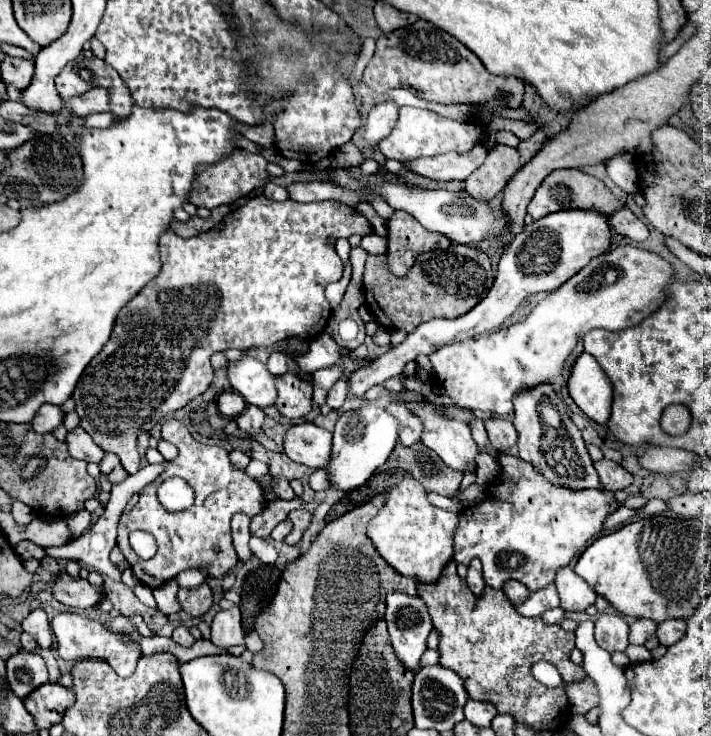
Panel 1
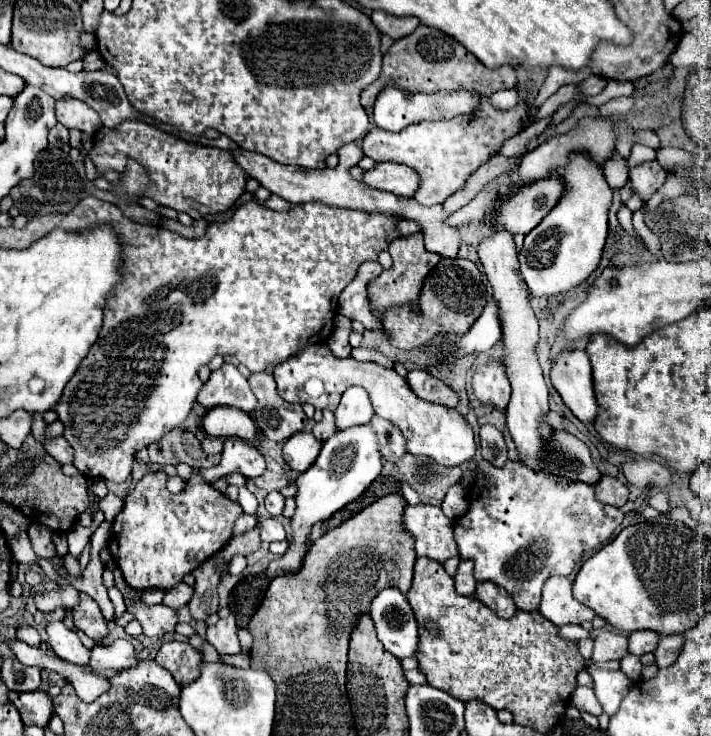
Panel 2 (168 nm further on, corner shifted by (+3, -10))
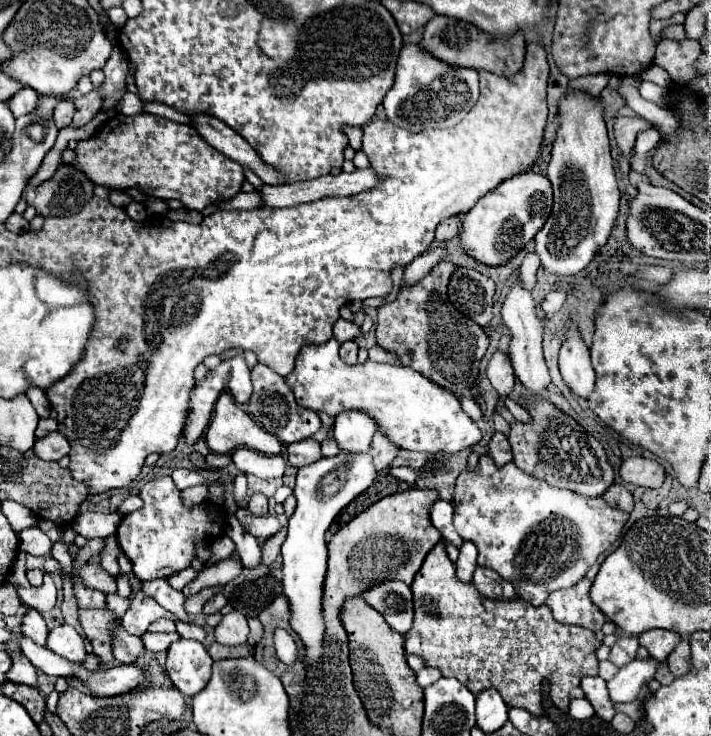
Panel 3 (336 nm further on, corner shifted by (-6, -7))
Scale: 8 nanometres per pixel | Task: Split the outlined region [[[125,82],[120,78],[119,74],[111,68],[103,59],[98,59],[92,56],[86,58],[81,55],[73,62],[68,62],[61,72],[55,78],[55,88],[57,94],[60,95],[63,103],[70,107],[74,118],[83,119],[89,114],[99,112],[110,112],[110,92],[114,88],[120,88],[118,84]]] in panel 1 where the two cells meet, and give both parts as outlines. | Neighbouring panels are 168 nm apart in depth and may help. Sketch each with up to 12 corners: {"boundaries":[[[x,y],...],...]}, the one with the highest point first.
{"boundaries":[[[81,55],[55,78],[63,103],[125,82],[103,59]],[[103,86],[65,103],[74,118],[110,112],[110,92]]]}

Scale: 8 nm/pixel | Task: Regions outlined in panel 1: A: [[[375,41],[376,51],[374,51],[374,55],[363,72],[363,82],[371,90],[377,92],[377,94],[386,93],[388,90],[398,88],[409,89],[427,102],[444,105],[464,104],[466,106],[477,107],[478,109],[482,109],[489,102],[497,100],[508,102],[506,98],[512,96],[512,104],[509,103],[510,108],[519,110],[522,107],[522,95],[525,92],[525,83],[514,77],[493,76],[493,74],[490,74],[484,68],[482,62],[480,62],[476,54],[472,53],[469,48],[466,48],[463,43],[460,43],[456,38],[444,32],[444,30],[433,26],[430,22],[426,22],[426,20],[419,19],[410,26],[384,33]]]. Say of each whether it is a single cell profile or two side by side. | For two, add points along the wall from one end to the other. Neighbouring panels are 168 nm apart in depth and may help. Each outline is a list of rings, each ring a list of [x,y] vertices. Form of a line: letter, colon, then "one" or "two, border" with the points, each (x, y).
A: one

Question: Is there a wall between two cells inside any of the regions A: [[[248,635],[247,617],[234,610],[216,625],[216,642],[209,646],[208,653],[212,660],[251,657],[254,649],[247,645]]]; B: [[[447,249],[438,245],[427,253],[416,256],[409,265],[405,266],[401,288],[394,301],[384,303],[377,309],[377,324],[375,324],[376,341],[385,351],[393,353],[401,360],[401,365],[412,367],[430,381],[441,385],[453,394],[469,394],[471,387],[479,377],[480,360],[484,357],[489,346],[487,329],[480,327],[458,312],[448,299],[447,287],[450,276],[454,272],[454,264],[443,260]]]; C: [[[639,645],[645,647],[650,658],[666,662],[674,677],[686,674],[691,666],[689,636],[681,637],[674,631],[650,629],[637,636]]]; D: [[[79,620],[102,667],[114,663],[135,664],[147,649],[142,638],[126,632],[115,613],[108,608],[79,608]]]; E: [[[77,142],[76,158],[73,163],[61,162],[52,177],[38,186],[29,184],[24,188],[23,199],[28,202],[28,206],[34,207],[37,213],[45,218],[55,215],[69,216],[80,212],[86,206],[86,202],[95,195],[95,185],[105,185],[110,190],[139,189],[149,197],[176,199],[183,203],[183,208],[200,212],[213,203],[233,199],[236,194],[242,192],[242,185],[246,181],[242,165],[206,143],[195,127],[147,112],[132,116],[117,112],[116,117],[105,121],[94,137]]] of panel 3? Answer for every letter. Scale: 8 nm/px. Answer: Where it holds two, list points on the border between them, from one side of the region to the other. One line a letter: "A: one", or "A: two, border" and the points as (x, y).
A: two, border (216, 642), (225, 645), (246, 644)
B: two, border (442, 260), (418, 280), (409, 285), (401, 286)
C: two, border (681, 637), (666, 657), (666, 661)
D: two, border (116, 618), (111, 622), (109, 628), (110, 648), (115, 662)
E: two, border (72, 163), (84, 173), (95, 184)

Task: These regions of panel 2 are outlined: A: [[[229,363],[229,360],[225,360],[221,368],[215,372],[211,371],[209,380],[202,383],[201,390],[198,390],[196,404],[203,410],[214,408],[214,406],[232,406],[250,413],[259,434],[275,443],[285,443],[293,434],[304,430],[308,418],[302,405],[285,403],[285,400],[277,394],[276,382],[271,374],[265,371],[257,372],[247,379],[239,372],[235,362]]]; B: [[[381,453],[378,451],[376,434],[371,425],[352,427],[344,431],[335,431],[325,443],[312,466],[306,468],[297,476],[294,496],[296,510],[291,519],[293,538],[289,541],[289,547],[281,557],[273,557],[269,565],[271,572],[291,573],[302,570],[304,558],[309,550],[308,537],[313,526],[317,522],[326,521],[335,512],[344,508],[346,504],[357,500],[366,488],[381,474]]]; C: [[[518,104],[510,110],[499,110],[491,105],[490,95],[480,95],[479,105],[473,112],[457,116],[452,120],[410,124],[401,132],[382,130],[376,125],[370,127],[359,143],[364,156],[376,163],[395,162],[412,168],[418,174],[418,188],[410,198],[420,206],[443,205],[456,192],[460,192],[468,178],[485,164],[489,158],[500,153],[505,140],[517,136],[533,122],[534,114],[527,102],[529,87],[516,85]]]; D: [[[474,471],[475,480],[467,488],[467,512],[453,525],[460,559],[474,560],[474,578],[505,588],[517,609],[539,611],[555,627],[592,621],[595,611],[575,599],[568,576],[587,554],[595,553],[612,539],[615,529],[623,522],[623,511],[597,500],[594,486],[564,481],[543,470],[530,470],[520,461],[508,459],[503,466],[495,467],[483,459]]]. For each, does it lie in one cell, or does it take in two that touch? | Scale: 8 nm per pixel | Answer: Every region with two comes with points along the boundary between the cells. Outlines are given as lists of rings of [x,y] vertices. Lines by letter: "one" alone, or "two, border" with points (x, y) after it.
A: two, border (248, 379), (250, 390), (256, 398), (256, 404), (251, 413)
B: one
C: one
D: two, border (567, 577), (555, 574), (542, 585), (538, 610)

